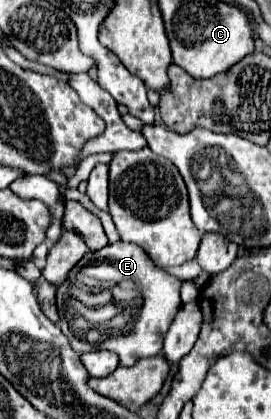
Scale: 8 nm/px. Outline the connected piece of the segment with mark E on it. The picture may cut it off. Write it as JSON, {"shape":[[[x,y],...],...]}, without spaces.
{"shape":[[[110,243],[100,251],[90,251],[88,255],[84,255],[78,263],[78,269],[82,271],[84,267],[90,269],[92,279],[100,279],[104,281],[104,289],[108,289],[114,295],[114,303],[116,305],[130,305],[130,311],[126,313],[126,323],[124,323],[124,331],[120,333],[112,333],[110,337],[106,337],[104,341],[98,343],[88,343],[86,339],[78,339],[72,331],[66,319],[66,315],[62,315],[62,333],[66,333],[66,337],[72,343],[72,349],[76,353],[86,353],[86,349],[108,349],[108,351],[116,351],[120,355],[120,365],[130,367],[132,363],[136,363],[138,359],[144,357],[154,357],[162,353],[162,341],[164,335],[176,315],[176,311],[182,307],[182,299],[180,299],[180,285],[182,281],[174,275],[168,275],[166,271],[158,269],[154,265],[154,261],[134,243]]]}

